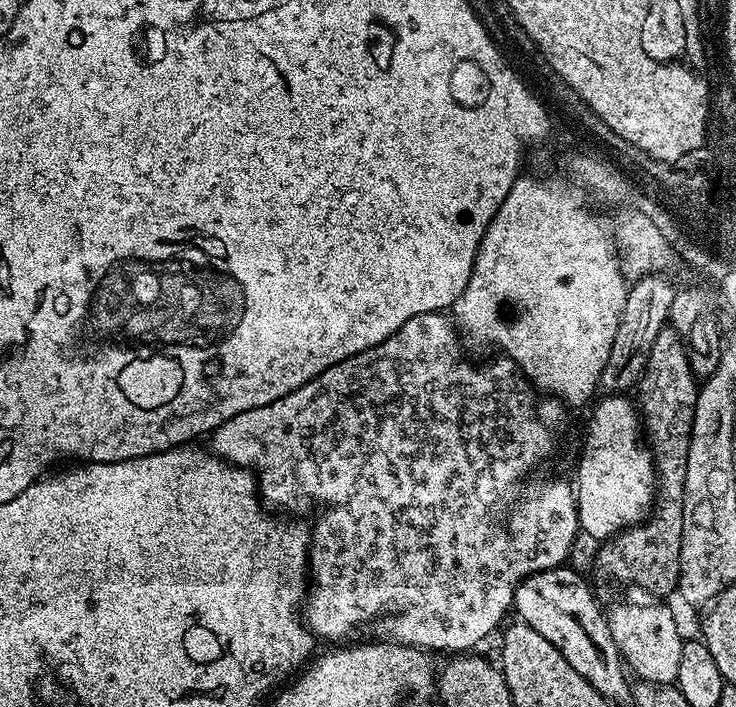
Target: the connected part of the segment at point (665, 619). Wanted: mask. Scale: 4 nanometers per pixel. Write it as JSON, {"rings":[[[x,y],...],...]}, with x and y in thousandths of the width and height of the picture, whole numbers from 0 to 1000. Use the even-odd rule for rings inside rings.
{"rings":[[[886,851],[891,854],[837,854],[830,861],[825,861],[823,870],[829,897],[842,921],[842,931],[848,935],[852,949],[860,958],[889,965],[890,967],[917,969],[921,959],[921,936],[927,936],[927,919],[929,905],[924,900],[924,888],[918,884],[918,877],[913,873],[910,861],[902,851]]]}

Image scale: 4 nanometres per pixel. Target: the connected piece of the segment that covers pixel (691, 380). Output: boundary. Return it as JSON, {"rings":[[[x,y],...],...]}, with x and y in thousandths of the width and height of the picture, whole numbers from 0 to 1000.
{"rings":[[[912,461],[898,464],[889,489],[883,489],[883,506],[870,532],[867,556],[867,587],[872,595],[872,611],[889,652],[889,711],[878,733],[830,758],[814,771],[810,781],[810,798],[826,815],[833,815],[842,826],[860,826],[864,832],[876,832],[887,837],[887,844],[902,846],[908,836],[920,830],[924,819],[924,785],[927,784],[927,721],[929,720],[929,689],[932,687],[932,648],[938,642],[938,614],[943,597],[943,574],[948,553],[947,533],[940,530],[935,511],[935,498],[924,474]]]}

